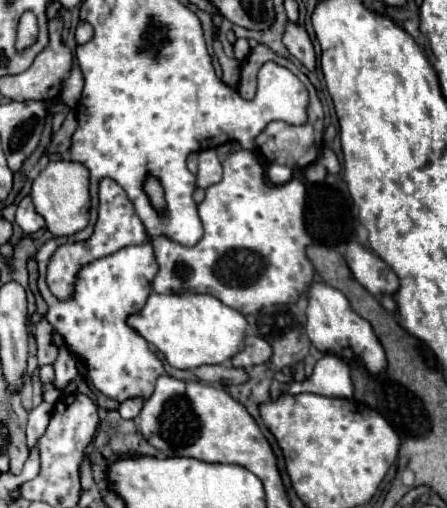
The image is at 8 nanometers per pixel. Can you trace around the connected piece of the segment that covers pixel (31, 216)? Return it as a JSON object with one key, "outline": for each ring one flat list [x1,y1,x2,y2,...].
{"outline":[[30,196,22,198,18,208,16,208,16,224,24,230,24,234,34,234,36,230,40,230,44,226,42,216,34,210]]}

